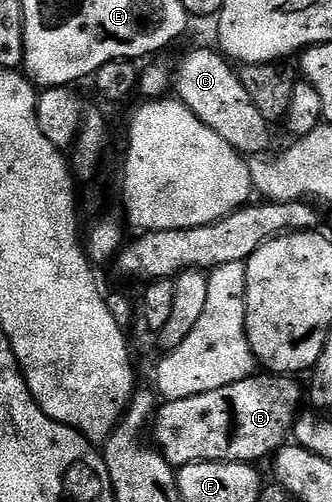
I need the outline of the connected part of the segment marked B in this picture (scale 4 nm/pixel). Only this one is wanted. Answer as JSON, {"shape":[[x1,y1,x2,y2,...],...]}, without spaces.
{"shape":[[259,372,217,392,180,402,164,401,156,409,150,441,172,468,198,462,259,464,262,458,278,454,292,437,295,419,301,413,299,405,305,402,304,387,302,390,295,382,287,376]]}

